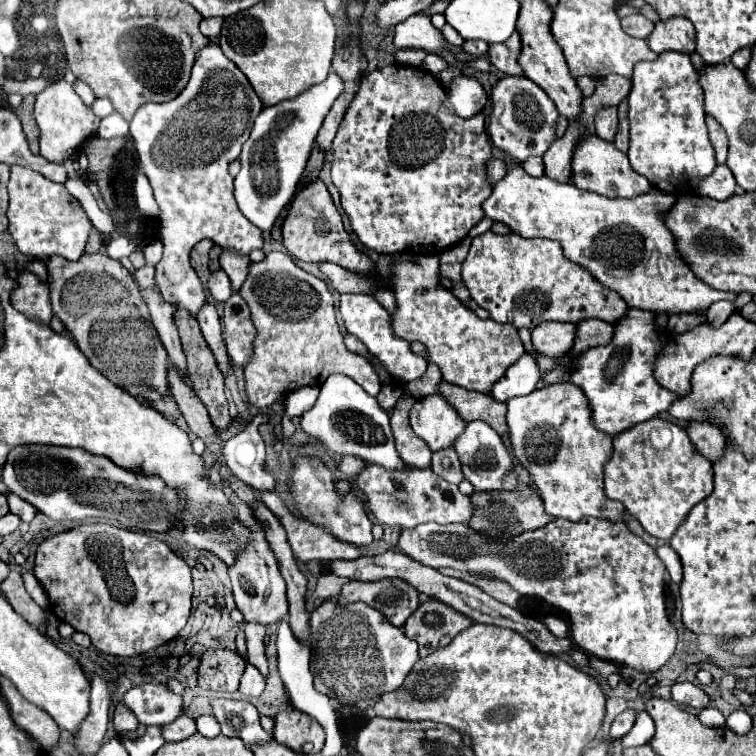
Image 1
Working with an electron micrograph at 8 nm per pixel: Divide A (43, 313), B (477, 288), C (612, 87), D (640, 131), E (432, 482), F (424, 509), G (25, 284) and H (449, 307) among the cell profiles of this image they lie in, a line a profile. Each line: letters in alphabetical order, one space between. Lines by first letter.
A G
B
C
D
E F
H

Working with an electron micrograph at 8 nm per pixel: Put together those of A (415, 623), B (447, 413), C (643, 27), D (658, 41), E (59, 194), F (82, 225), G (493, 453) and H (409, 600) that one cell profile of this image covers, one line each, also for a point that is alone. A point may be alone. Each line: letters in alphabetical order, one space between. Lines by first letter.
A
B
C
D
E F
G
H

